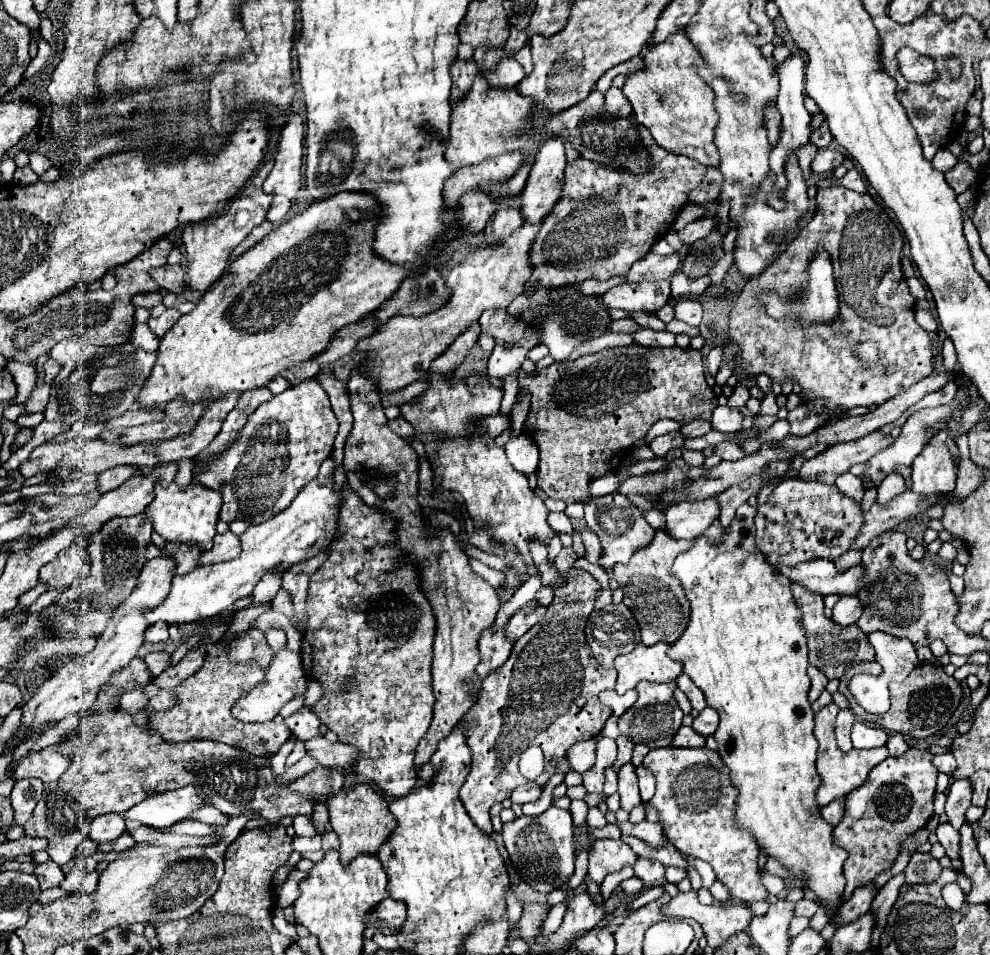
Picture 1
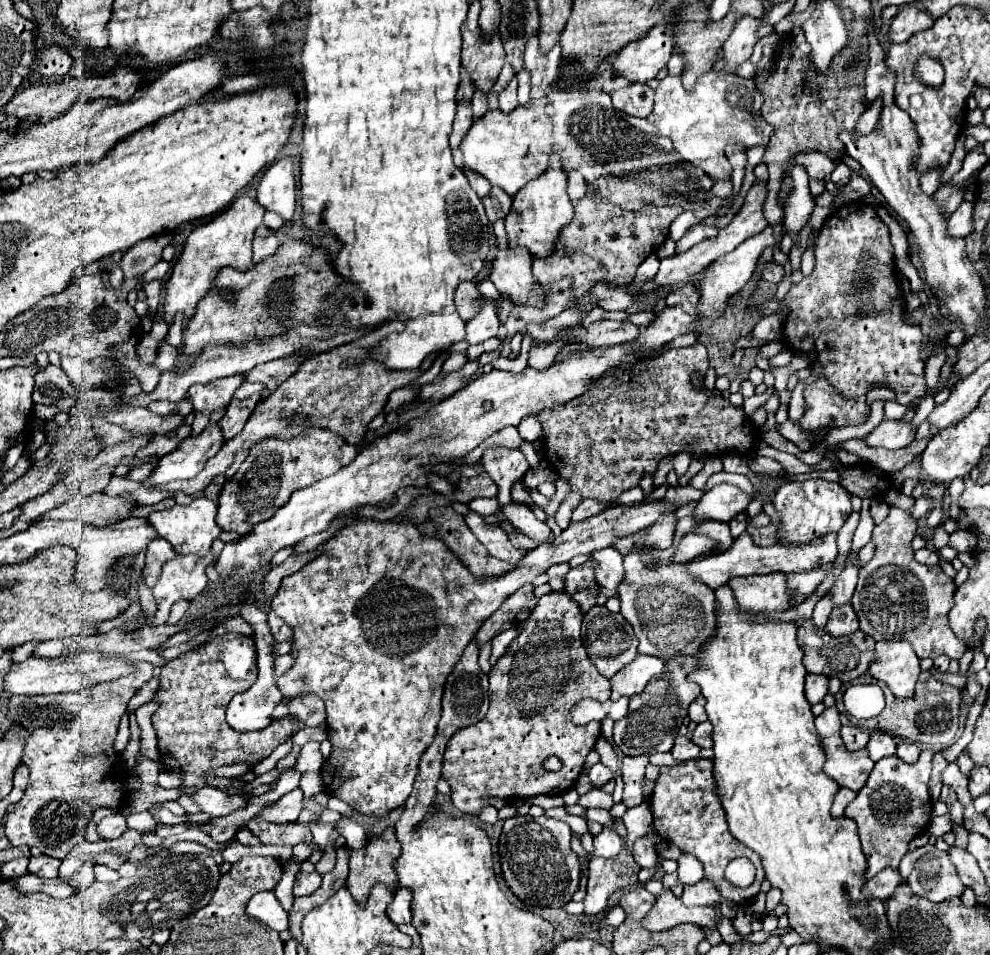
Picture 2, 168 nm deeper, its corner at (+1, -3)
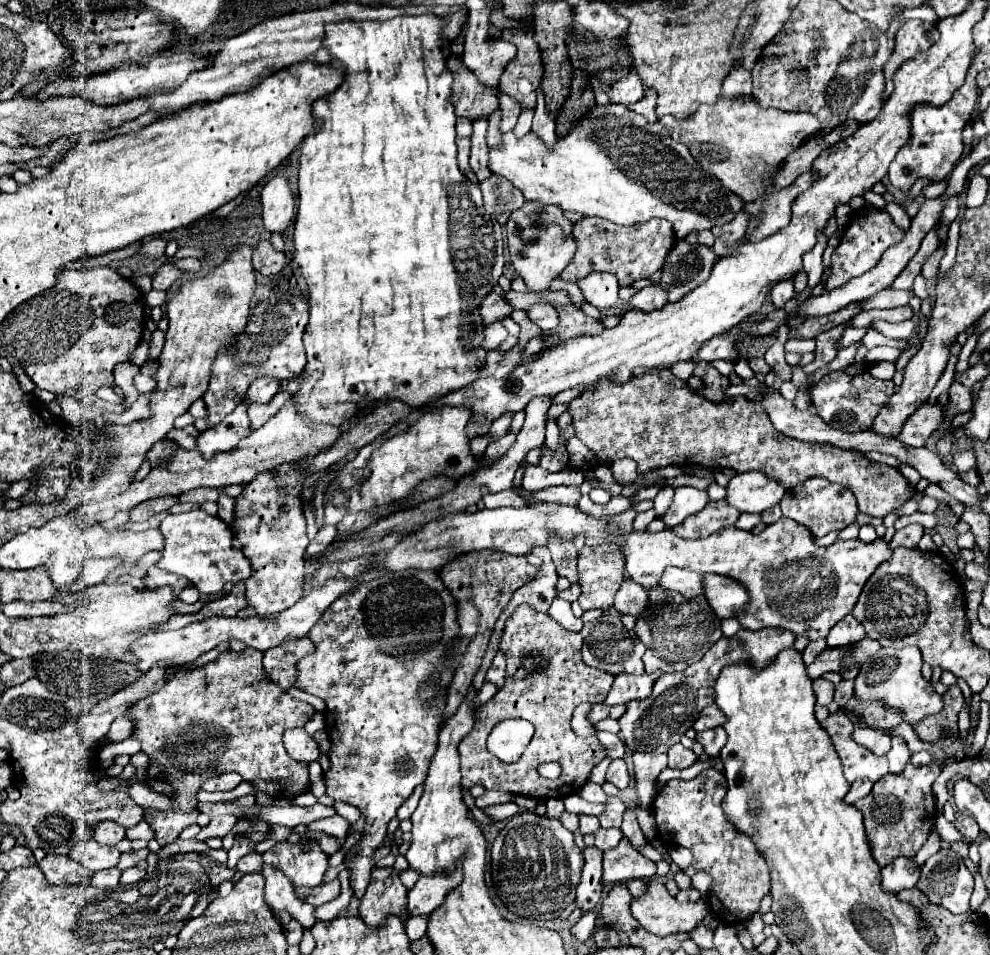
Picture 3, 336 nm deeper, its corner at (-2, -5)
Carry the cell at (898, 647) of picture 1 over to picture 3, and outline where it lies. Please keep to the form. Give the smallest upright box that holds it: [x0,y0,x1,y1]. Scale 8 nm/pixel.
[854,647,942,725]

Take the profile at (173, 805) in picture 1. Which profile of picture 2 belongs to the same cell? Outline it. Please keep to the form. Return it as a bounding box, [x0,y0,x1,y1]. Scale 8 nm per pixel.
[189,787,247,817]

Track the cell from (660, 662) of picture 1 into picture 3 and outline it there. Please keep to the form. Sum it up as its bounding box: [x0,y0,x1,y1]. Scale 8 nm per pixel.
[606,675,654,705]

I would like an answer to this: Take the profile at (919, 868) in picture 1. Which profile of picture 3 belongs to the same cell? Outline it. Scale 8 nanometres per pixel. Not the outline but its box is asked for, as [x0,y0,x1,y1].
[916,849,974,913]

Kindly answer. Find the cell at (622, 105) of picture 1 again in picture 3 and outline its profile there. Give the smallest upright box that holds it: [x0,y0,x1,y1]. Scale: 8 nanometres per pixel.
[630,87,656,123]

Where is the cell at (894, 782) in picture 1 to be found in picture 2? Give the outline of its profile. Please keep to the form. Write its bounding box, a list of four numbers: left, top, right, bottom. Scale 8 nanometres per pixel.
[845,751,933,879]

